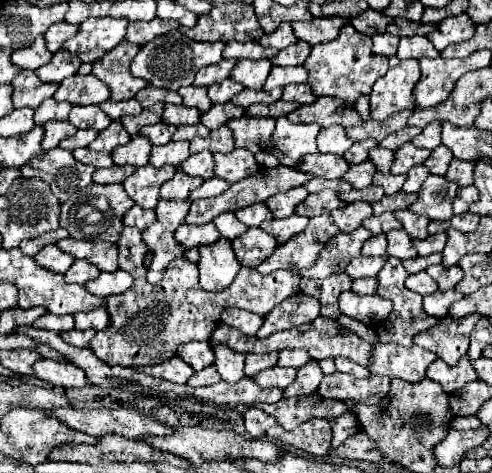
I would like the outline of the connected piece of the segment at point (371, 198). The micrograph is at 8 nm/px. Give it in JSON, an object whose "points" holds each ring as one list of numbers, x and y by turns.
{"points":[[370,185,370,187,366,187,366,189,352,189,352,191,348,191,348,193,340,193,338,197,340,197,344,203,354,203,354,201,374,203,374,201,378,201,378,199,384,197,384,191,382,191,382,187,378,187,378,185]]}

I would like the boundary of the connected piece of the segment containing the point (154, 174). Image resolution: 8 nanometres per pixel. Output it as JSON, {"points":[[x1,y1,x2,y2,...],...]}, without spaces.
{"points":[[144,165,144,167,138,167,122,185,128,193,130,199,134,199,142,209,156,209,158,205,158,191,160,187,170,181,176,173,176,167,172,165,166,165,166,167,160,167,156,169,154,165]]}

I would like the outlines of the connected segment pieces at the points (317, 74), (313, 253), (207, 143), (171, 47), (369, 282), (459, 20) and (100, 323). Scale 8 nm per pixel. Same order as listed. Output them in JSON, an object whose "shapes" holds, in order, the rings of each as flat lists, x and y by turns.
{"shapes":[[[346,23,336,39,312,47,308,59,304,61,304,67,308,71,308,85,312,87,316,97,336,97,350,105,356,105,356,99,370,95,374,83,382,75,386,75,388,59,374,55,370,37,354,31,354,27]],[[320,215,320,217,312,217,308,227,294,235,290,241,286,241,284,245,278,245,276,251,260,263,258,271,262,275,278,271,278,269,288,269,288,271,302,271,308,269,316,263,316,257,320,253,320,249,324,247,324,243,338,235,338,227,336,223,330,219,330,215]],[[224,125,224,127,218,127,214,131,210,131,208,137,194,137,190,141,190,153,200,153,200,151,210,151,210,153,230,153,234,149,234,143,232,143,232,135,230,135,230,129]],[[170,31,170,33,164,33,156,39,152,39,150,43,142,45,138,55,132,59,130,67,136,77,146,79,150,85,178,91,180,87,194,83,194,77,200,71,200,67,218,63,222,59,222,49,224,49,224,43,218,43,218,41,200,43,200,41,186,39,184,35,180,35,180,31]],[[376,277,356,279,356,281,352,283,352,291,358,293,358,295,374,295,374,293,376,293,376,287,378,287,378,279,376,279]],[[466,13,450,15,428,35,428,39,432,41,432,45,438,51,444,51,450,43,462,43,466,39,472,39,474,29,476,25,472,23,472,19]],[[98,307,94,311,86,311,86,313,78,313,74,315,76,319,76,329,106,329,108,327,108,321,110,321,110,315,106,311,106,307]]]}

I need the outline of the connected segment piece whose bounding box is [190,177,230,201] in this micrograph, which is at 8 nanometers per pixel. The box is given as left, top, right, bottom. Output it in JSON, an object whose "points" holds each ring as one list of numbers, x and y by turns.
{"points":[[212,177,212,179,204,181,198,189,194,189,190,193,190,199,194,201,194,199,202,199,202,197,216,197,216,195,222,195,228,187,230,187,230,183,226,183,226,181,218,179,218,177]]}

